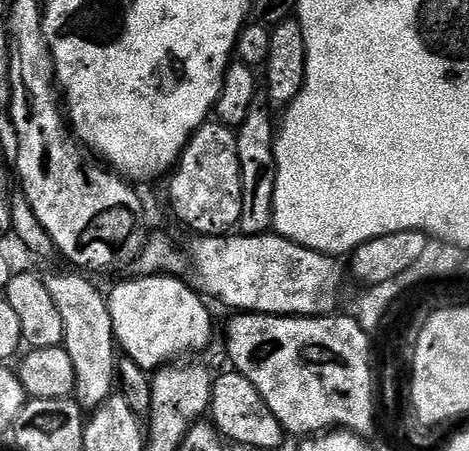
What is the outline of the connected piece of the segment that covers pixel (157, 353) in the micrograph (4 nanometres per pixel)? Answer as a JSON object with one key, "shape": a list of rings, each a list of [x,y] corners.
{"shape":[[[166,274],[136,275],[134,279],[123,280],[112,292],[106,293],[115,342],[124,357],[143,369],[158,370],[186,357],[186,352],[203,352],[210,346],[208,301],[186,279]]]}

